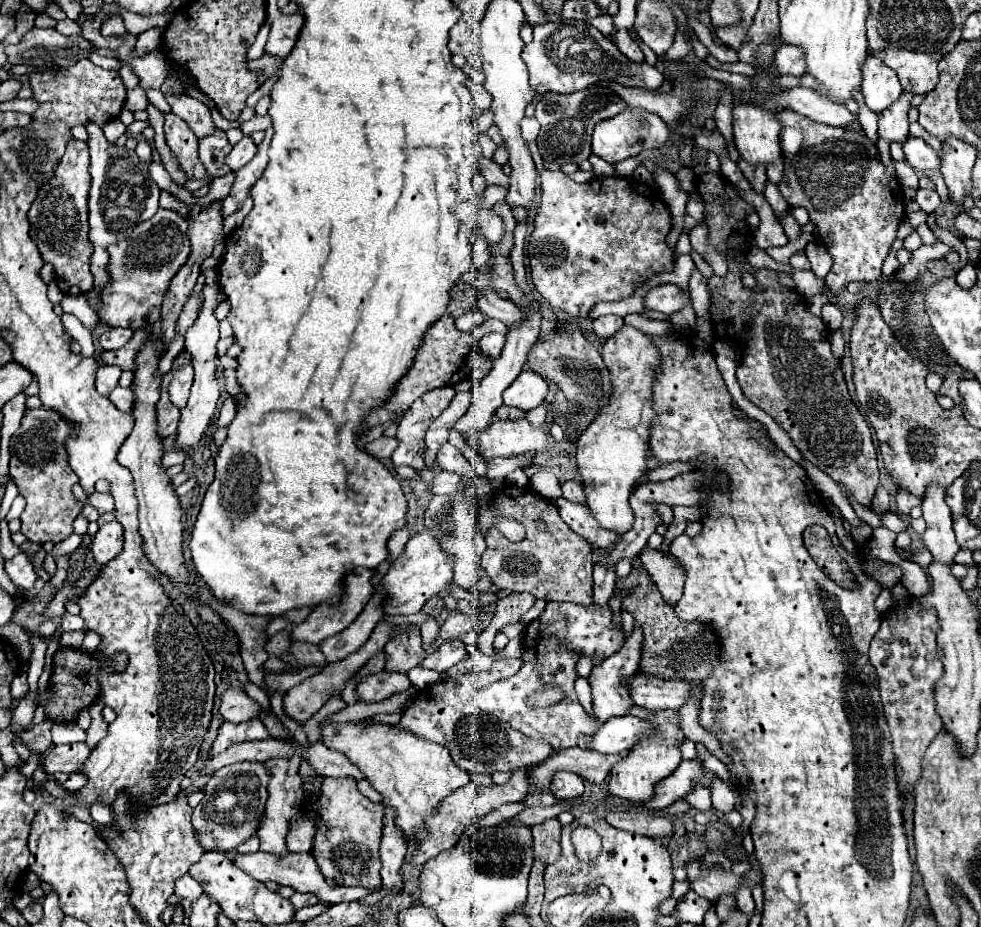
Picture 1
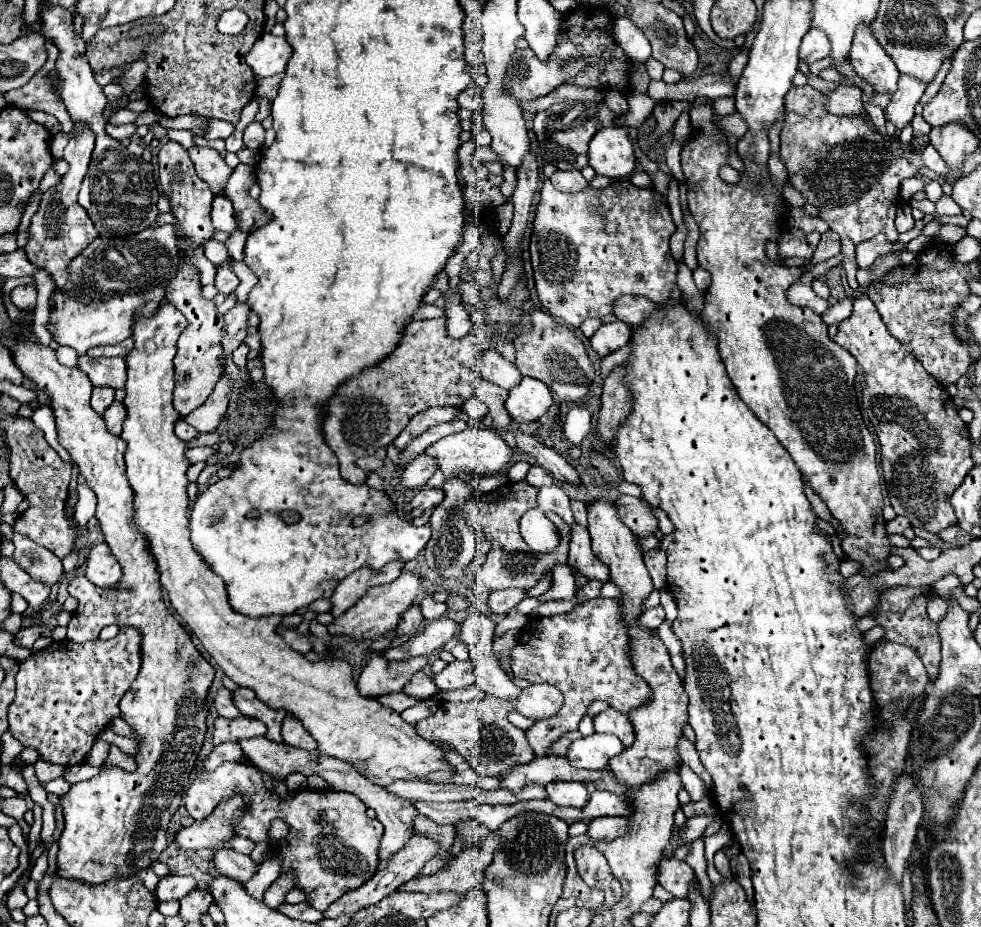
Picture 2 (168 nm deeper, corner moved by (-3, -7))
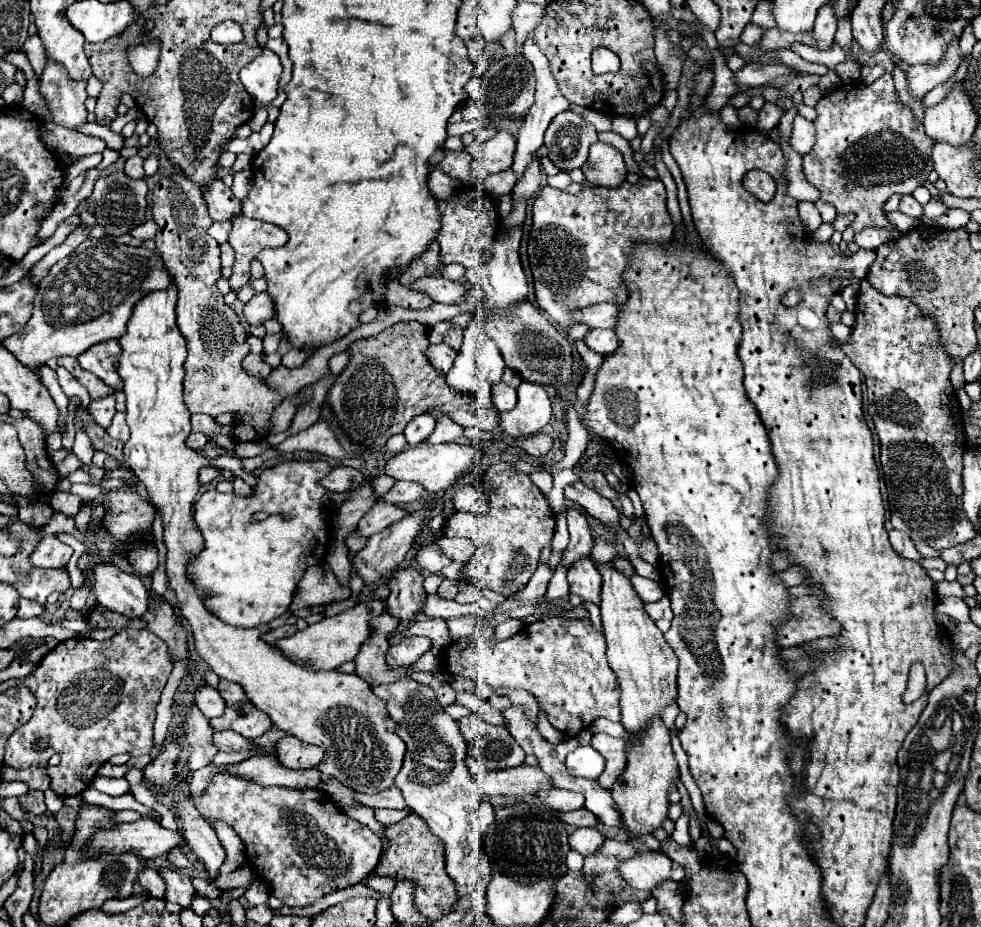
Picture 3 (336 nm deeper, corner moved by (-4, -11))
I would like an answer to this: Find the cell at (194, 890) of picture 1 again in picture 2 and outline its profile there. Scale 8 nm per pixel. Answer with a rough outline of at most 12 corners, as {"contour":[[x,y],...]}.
{"contour":[[167,876],[157,884],[157,898],[183,900],[197,886],[193,876]]}

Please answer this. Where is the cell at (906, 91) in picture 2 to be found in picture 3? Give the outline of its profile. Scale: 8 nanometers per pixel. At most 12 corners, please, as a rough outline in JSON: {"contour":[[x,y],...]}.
{"contour":[[958,40],[940,64],[910,66],[908,86],[924,98],[946,82],[962,62]]}

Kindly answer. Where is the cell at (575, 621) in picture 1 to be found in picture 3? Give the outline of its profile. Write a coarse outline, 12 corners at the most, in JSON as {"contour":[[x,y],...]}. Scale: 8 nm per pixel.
{"contour":[[588,618],[478,624],[448,674],[530,692],[570,738],[620,722],[606,640]]}

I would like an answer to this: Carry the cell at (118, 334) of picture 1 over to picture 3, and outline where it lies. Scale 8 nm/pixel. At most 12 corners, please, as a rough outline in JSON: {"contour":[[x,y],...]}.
{"contour":[[116,340],[94,344],[78,358],[84,370],[98,376],[112,394],[122,390],[116,372]]}

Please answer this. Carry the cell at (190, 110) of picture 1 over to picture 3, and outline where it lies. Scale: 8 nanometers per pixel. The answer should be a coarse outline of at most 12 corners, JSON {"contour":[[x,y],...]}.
{"contour":[[222,180],[204,190],[214,222],[230,222],[240,214],[240,200]]}

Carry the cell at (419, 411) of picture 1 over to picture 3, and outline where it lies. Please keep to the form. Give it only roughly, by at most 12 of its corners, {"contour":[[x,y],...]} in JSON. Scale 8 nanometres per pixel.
{"contour":[[420,414],[408,422],[404,436],[416,446],[434,432],[436,418]]}

